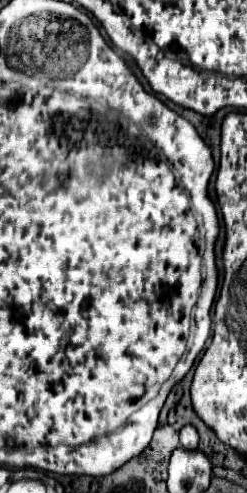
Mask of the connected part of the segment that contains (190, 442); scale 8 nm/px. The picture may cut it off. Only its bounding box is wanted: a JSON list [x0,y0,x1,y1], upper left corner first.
[181,425,199,449]

